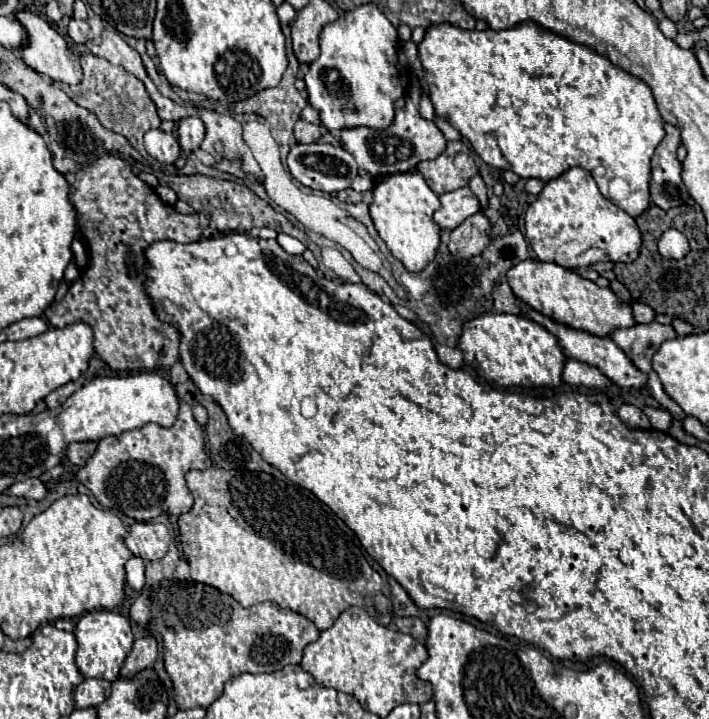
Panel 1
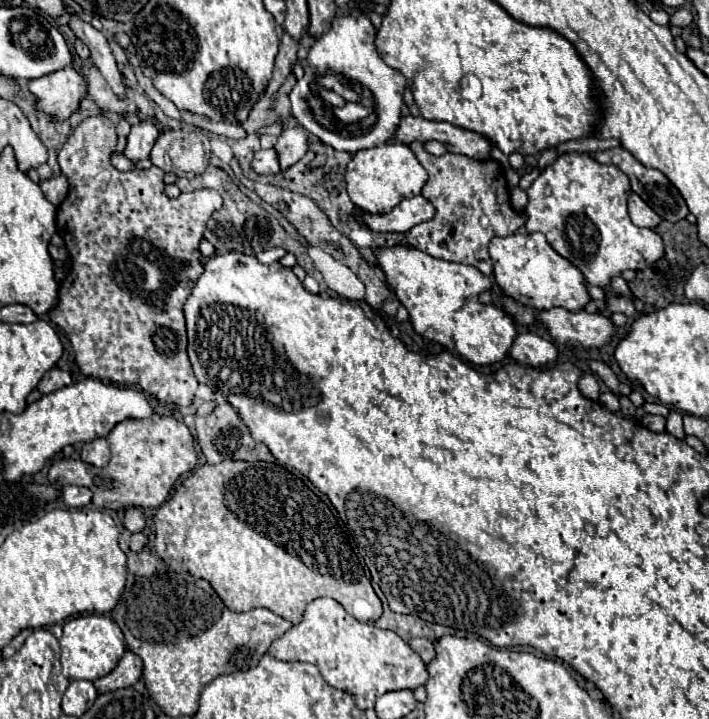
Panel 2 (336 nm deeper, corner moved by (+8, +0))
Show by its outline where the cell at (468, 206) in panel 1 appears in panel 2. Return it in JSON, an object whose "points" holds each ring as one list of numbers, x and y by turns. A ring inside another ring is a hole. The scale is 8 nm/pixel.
{"points":[[422,195,410,197,400,201,390,213,386,215,370,215,370,213,358,213,358,221,366,223,372,231,382,233,406,233,414,225,420,225,424,221,430,221,434,217,436,209,434,205,424,199]]}

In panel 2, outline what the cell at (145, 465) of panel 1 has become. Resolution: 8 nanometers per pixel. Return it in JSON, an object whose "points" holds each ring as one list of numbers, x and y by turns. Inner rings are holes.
{"points":[[152,415,146,419,126,419,118,423,106,437,112,457,106,467,98,469,78,459,64,459,50,467,48,479,52,485,80,485,88,487,92,495,92,505,98,509,124,511,128,507,154,509,160,507,174,483,196,467,194,437,190,429,176,417]]}

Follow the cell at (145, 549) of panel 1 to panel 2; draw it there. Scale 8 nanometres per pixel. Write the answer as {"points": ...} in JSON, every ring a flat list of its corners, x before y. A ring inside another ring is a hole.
{"points":[[130,507,126,509,124,513,124,527,130,531,130,533,140,533,144,529,144,517,142,517,142,511,136,509,136,507]]}

